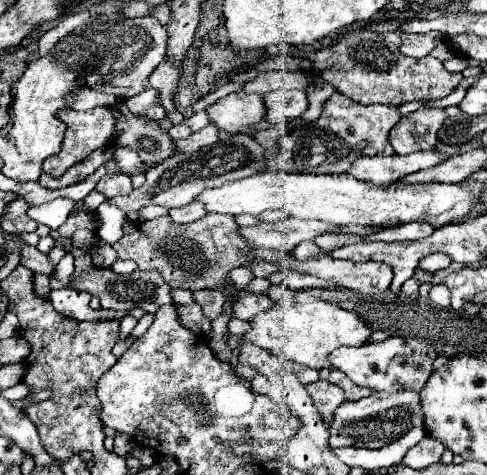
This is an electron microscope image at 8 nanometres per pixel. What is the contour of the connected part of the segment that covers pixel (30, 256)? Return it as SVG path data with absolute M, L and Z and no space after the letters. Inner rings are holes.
M17 239L17 243L23 249L23 259L21 265L29 267L33 273L45 273L45 275L53 275L53 263L49 261L47 253L41 253L37 247L29 247L25 245L21 239Z

